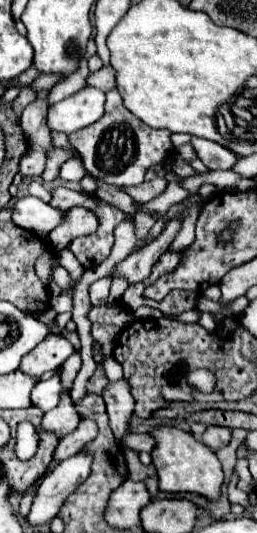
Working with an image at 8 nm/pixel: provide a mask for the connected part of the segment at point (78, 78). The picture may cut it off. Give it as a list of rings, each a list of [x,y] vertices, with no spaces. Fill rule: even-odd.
[[[85,51],[84,57],[82,57],[82,61],[79,63],[78,69],[72,75],[69,75],[66,79],[57,83],[50,90],[50,94],[47,97],[50,105],[73,95],[86,86],[86,78],[90,73],[87,61],[90,56],[91,55],[86,55]]]

